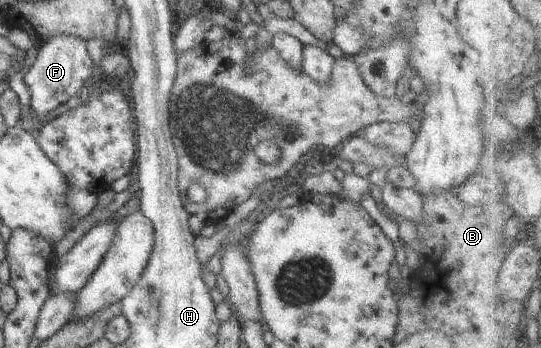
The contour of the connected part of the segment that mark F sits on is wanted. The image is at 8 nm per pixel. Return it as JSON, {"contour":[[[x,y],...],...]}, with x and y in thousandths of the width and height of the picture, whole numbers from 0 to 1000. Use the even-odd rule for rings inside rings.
{"contour":[[[109,101],[92,109],[70,135],[65,184],[43,218],[57,284],[55,319],[68,336],[81,336],[105,305],[120,299],[131,279],[146,270],[172,213],[174,187],[157,135],[159,118],[142,106]]]}

